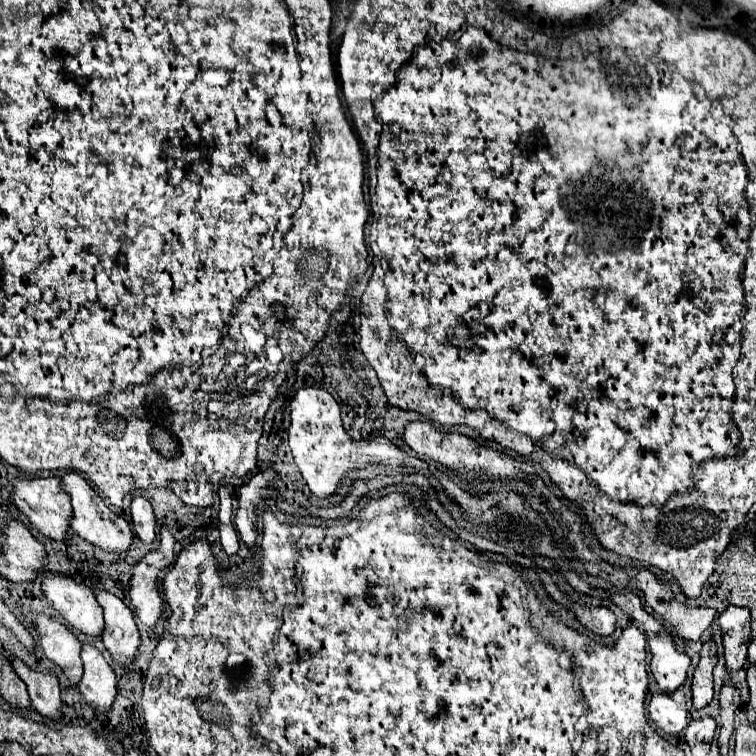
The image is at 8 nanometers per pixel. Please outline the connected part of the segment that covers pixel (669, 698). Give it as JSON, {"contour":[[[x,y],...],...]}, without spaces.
{"contour":[[[675,690],[671,694],[653,692],[648,706],[649,718],[667,734],[683,732],[687,726],[687,708],[685,708],[685,694],[683,690]]]}

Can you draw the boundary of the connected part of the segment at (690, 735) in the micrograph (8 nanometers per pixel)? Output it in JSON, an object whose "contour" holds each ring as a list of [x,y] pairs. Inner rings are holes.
{"contour":[[[705,716],[699,720],[691,720],[683,734],[685,734],[685,742],[689,744],[691,750],[709,750],[713,732],[715,732],[715,720]]]}

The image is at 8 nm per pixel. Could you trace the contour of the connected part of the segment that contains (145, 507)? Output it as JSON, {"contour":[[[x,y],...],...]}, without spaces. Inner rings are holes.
{"contour":[[[133,498],[131,516],[133,516],[133,530],[135,530],[137,538],[147,544],[153,542],[155,528],[157,528],[157,516],[153,512],[153,506],[145,498]]]}

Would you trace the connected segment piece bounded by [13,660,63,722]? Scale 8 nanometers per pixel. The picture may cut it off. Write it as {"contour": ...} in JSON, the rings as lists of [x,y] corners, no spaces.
{"contour":[[[21,660],[13,662],[13,670],[25,682],[33,708],[41,716],[53,722],[61,720],[63,712],[61,712],[61,692],[59,692],[57,676],[53,676],[51,672],[35,672]]]}

